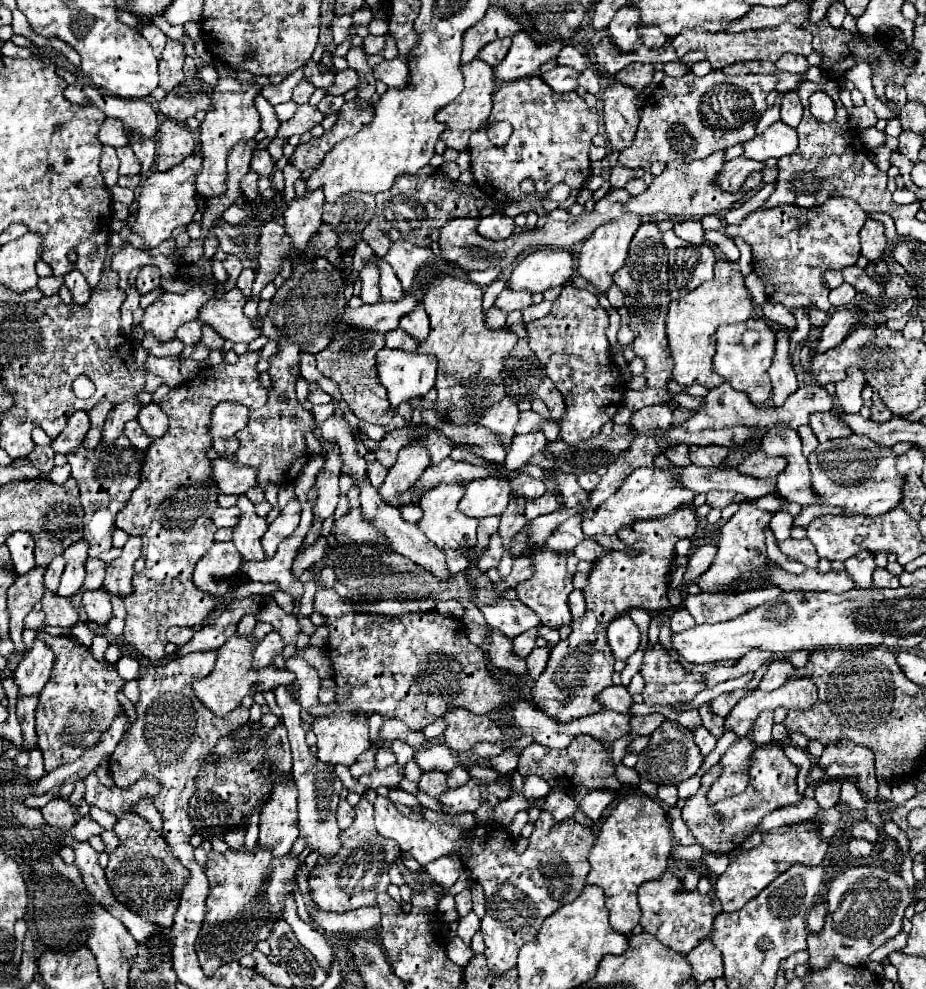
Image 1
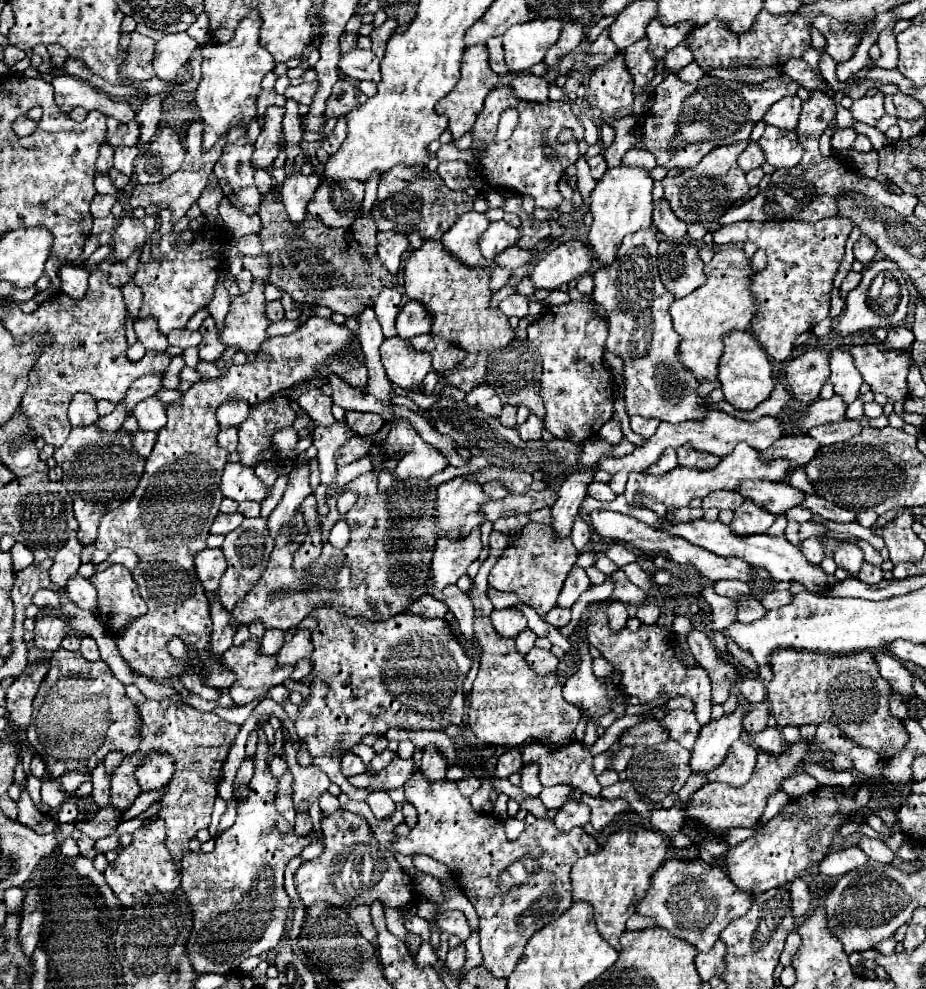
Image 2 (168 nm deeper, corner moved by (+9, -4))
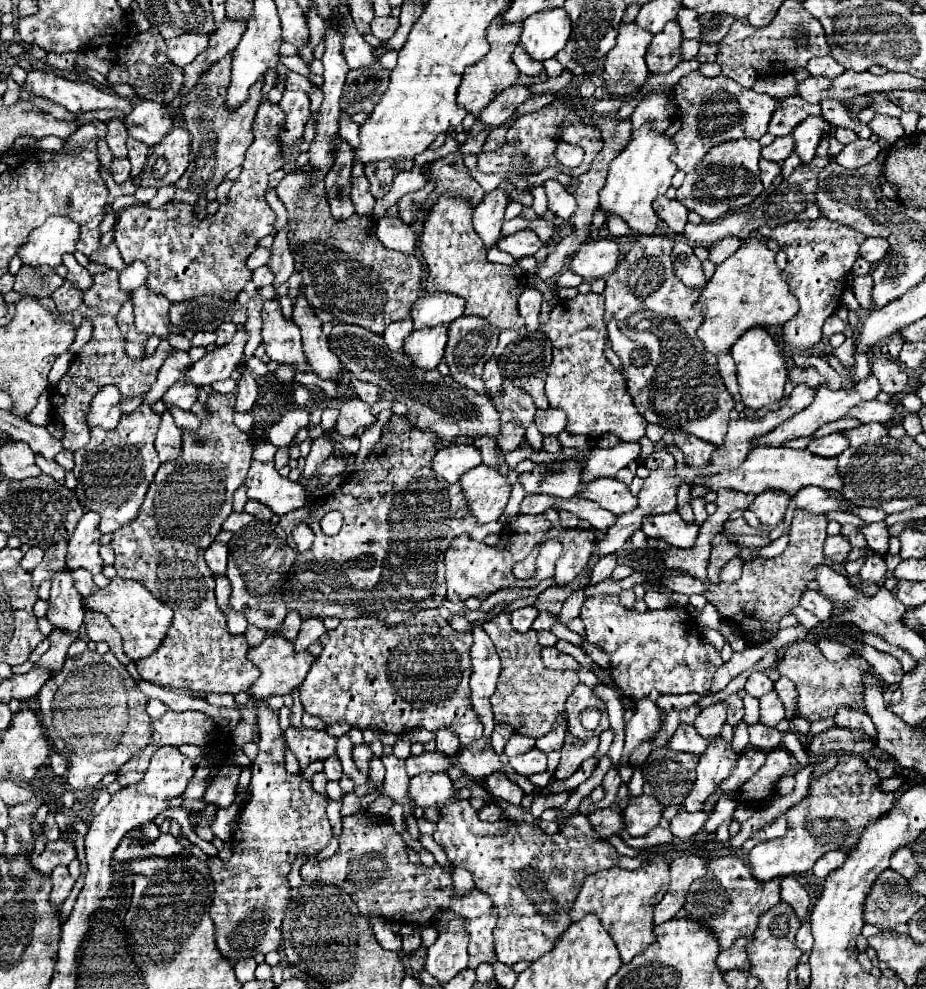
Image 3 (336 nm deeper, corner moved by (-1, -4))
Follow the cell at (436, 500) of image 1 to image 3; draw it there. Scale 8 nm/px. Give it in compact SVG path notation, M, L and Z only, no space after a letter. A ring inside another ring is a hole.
M478 465L464 473L458 483L462 487L466 507L480 525L496 521L504 513L512 487L496 469Z

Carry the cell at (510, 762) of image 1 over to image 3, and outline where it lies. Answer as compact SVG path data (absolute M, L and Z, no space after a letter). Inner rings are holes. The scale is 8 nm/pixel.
M530 749L528 753L524 755L518 755L518 757L512 757L510 759L510 767L518 773L518 775L524 775L524 777L530 777L534 773L542 773L546 771L546 755L538 749Z

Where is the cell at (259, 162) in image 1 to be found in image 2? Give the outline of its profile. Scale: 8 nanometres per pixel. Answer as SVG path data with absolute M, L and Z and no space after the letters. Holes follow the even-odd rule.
M270 105L264 111L264 129L254 143L256 151L252 155L252 163L256 169L270 169L276 155L280 153L280 143L284 139L284 131L282 131L284 113L286 109L276 105Z

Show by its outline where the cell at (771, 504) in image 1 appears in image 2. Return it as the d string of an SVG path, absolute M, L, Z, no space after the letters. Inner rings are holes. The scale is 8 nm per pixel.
M796 507L796 509L790 509L784 517L786 517L786 519L796 519L796 521L800 521L800 523L806 523L806 521L810 521L814 515L812 515L812 511L808 511L808 509Z

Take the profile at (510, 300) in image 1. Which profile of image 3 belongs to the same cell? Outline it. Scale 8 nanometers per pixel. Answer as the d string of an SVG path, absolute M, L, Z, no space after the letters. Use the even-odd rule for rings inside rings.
M526 287L524 293L518 299L518 311L526 321L526 327L530 331L538 329L538 313L540 313L540 303L542 303L542 293L538 289Z

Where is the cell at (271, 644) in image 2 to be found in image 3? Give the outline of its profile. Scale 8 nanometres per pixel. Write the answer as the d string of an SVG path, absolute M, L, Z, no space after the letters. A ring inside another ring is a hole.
M290 611L283 621L283 629L280 631L280 635L282 635L284 639L288 639L288 641L294 641L296 635L298 635L301 623L302 619L298 611Z

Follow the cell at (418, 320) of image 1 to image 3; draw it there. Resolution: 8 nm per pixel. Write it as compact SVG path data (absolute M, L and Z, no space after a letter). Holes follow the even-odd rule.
M424 293L410 311L414 329L448 325L462 315L464 301L450 293Z

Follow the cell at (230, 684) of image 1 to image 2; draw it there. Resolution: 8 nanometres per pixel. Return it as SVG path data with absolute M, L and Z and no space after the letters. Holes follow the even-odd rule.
M248 639L240 647L232 645L222 655L222 663L238 677L230 687L236 705L246 705L256 695L282 685L294 671L294 667L278 665L276 655L262 655L258 639Z

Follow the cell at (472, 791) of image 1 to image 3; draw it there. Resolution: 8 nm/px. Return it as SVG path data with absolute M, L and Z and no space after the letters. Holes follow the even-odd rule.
M446 773L418 775L412 777L408 785L408 795L416 807L438 807L442 815L432 835L434 841L442 845L452 865L468 869L474 877L476 889L492 899L498 911L498 923L494 927L494 949L498 961L506 965L514 965L518 961L536 961L538 957L542 957L542 953L548 953L556 937L570 927L570 909L580 893L584 877L614 867L620 855L606 839L594 839L586 835L566 839L560 833L546 835L540 827L534 827L532 823L516 823L510 819L500 819L494 823L482 821L478 817L478 811L470 805L470 799L456 799L456 793L458 789L452 785L452 779Z

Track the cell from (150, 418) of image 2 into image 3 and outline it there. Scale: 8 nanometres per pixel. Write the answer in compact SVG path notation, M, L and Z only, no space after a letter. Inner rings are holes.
M174 383L162 397L166 409L172 409L172 407L178 407L178 409L190 409L192 403L196 401L196 389L194 385L178 385Z

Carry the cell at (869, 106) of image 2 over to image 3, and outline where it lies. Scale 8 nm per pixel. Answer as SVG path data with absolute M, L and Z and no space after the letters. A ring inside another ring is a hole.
M876 113L876 117L872 121L868 121L868 127L882 139L886 139L888 143L894 143L896 139L900 139L904 135L904 129L900 125L898 117L888 117L888 115L880 115Z

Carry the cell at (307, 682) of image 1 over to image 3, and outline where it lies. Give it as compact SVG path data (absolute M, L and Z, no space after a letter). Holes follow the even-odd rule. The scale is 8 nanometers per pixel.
M310 619L310 621L302 621L302 627L300 627L300 633L294 641L294 651L300 653L300 651L306 651L312 643L316 643L320 639L320 635L324 633L324 625L322 625L322 619Z

